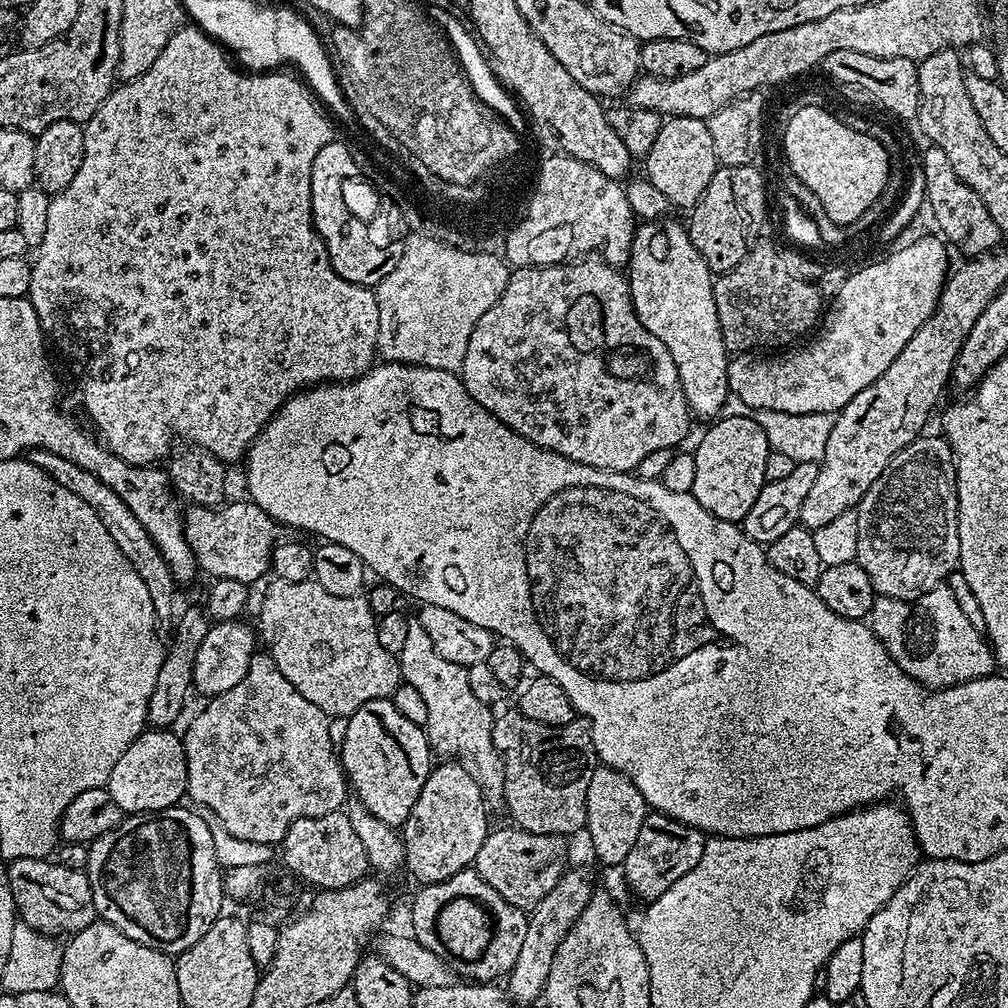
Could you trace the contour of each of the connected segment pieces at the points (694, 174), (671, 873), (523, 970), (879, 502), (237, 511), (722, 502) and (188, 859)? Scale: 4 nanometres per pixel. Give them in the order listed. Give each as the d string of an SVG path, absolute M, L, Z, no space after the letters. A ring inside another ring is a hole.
M674 116L665 119L662 130L658 130L658 139L646 158L648 172L646 178L677 209L691 210L702 198L706 186L710 186L710 178L714 178L718 161L714 154L714 141L710 139L707 123L689 116Z
M649 814L642 822L642 830L638 833L630 854L626 854L622 865L624 880L632 887L632 892L643 902L657 900L682 874L690 874L694 866L698 866L698 858L702 858L705 833L694 826L683 824L669 816Z
M569 867L554 886L554 890L550 890L550 894L546 894L546 898L542 898L542 902L531 909L518 962L514 962L506 980L506 988L513 1005L532 1004L535 1000L537 1003L541 999L544 983L550 972L550 962L554 960L558 946L562 946L566 934L574 926L574 922L578 922L582 910L586 910L593 895L591 874L584 868Z
M921 434L917 436L914 442L910 442L896 457L888 463L886 470L882 470L882 474L874 482L874 486L870 486L870 490L866 490L866 494L860 499L860 503L856 505L855 512L858 514L858 550L856 551L855 563L862 566L862 570L866 570L866 574L870 574L870 582L874 586L877 596L889 596L895 600L917 600L922 594L926 594L931 588L941 587L945 583L944 580L951 572L957 571L960 562L960 547L958 546L958 498L956 497L956 466L952 454L952 448L949 446L947 439L943 435L928 436L929 434Z
M243 499L219 507L195 503L185 507L182 512L184 537L202 572L209 572L209 577L218 580L234 578L252 586L255 580L269 575L272 550L278 543L282 528L274 518L270 518L270 514L266 514L266 510L262 510L262 506L253 504L251 499Z
M751 415L742 417L725 416L717 419L704 432L700 445L694 448L696 461L694 462L694 486L692 497L700 503L710 514L723 520L743 522L746 514L750 514L750 506L758 499L758 494L765 486L766 458L768 457L769 443L766 432Z
M184 807L125 815L124 820L114 826L114 830L92 841L88 850L86 873L93 890L97 917L103 923L122 930L126 938L134 938L134 942L142 942L142 946L150 946L165 954L179 954L194 946L194 942L198 942L198 938L202 938L202 934L206 934L206 930L210 930L212 923L225 911L224 877L220 874L216 876L218 865L211 838L213 825L204 821L199 811ZM196 872L204 872L204 880L208 883L196 900L200 908L192 908L192 879Z

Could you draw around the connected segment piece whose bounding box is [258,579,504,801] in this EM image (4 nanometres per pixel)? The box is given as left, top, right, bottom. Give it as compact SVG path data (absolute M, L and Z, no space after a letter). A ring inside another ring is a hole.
M277 579L269 582L260 604L258 632L263 645L264 642L266 644L268 655L307 701L314 703L329 717L347 718L367 701L389 699L403 680L403 683L414 686L426 701L426 722L423 727L433 753L440 758L455 758L467 765L489 801L499 801L503 797L504 767L500 765L500 755L492 741L493 709L474 698L467 668L446 662L446 658L434 650L434 642L430 642L426 630L422 630L419 619L409 619L406 646L402 646L397 658L379 644L377 617L369 610L365 597L332 595L315 579L296 583Z

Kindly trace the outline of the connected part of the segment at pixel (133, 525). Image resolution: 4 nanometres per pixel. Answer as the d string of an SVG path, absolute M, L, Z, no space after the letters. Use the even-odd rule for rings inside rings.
M45 448L32 449L26 454L26 458L41 468L47 476L54 478L54 482L58 482L60 486L66 486L66 490L70 490L70 494L78 494L78 498L82 498L82 502L86 502L86 506L90 506L90 510L94 510L94 514L98 514L102 526L106 526L106 534L110 534L110 538L114 538L114 546L118 546L118 550L122 550L122 554L126 554L130 566L134 566L134 570L138 570L138 578L142 578L146 590L150 590L150 602L154 602L157 617L164 618L164 616L170 615L172 595L175 594L176 587L178 587L177 581L169 572L168 564L162 558L158 546L150 538L150 534L146 534L146 526L142 526L142 522L138 522L138 518L134 518L134 510L130 510L130 506L126 506L126 502L122 502L122 498L118 498L118 494L114 494L107 479L103 475L95 476L90 470L91 467L77 466L76 463L59 457L58 454L50 454L50 450Z

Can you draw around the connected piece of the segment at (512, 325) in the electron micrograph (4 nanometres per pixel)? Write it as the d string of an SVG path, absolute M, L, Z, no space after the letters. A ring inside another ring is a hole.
M580 258L575 262L553 264L551 266L529 266L517 268L509 275L506 290L478 318L474 330L470 334L470 343L466 346L466 358L460 367L459 377L463 380L470 398L478 402L494 418L498 418L510 430L522 434L537 448L545 448L548 452L557 452L560 456L570 458L579 464L591 468L601 468L607 472L631 473L646 458L646 454L663 448L675 449L688 436L688 427L694 423L694 417L688 411L686 394L682 394L682 382L678 378L678 366L674 366L674 358L670 358L670 350L642 326L638 314L632 305L632 295L628 289L628 281L623 271L617 270L613 265L600 258Z

